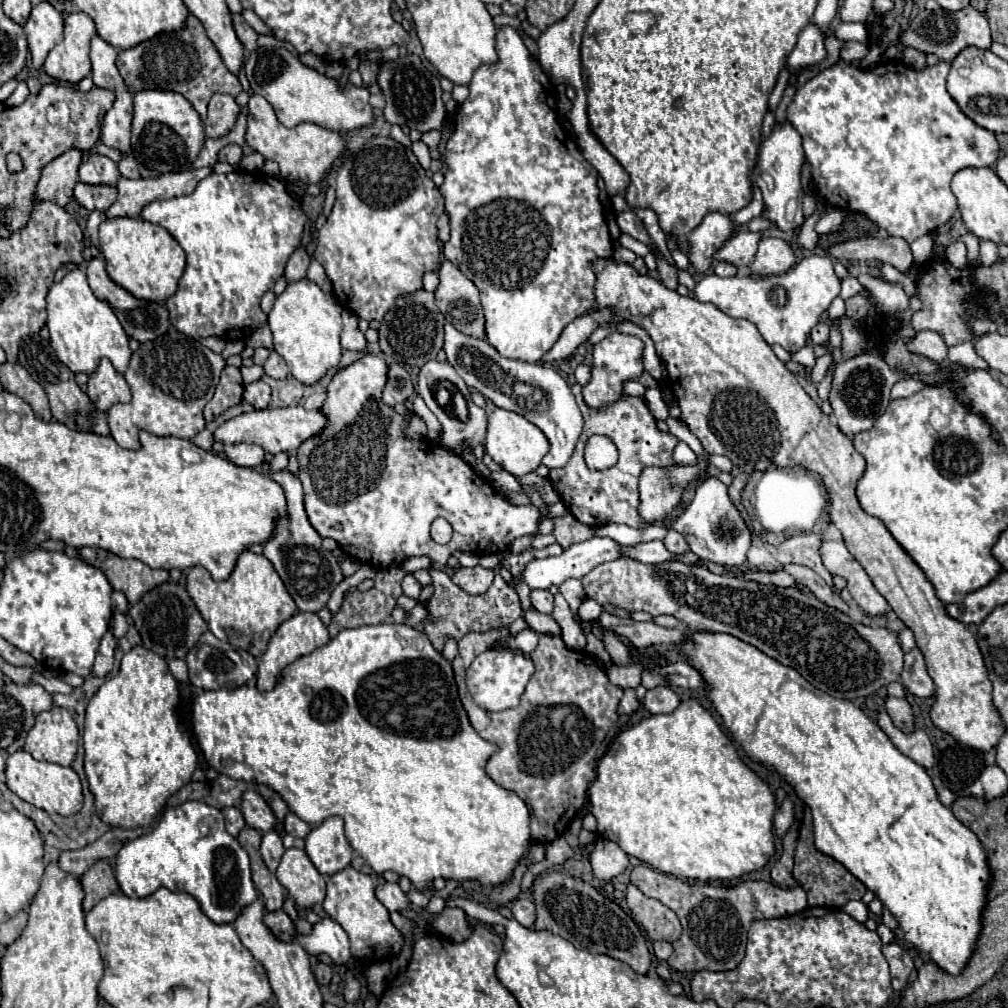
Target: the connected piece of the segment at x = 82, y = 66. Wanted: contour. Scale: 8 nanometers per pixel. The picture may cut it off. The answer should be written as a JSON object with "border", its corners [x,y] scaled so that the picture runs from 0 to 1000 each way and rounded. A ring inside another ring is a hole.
{"border":[[[83,12],[67,14],[63,20],[63,38],[58,42],[44,62],[44,71],[56,79],[77,83],[89,73],[89,40],[95,36],[95,26]]]}

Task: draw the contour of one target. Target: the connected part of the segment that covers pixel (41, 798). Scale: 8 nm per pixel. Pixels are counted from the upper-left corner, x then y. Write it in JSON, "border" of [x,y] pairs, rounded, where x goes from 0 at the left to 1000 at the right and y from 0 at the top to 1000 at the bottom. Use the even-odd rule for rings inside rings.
{"border":[[[18,744],[8,750],[6,756],[6,778],[8,782],[18,788],[22,794],[34,798],[36,802],[46,804],[48,808],[60,808],[60,810],[71,810],[81,804],[81,778],[77,768],[71,762],[63,762],[60,758],[40,756],[32,752],[26,744]]]}

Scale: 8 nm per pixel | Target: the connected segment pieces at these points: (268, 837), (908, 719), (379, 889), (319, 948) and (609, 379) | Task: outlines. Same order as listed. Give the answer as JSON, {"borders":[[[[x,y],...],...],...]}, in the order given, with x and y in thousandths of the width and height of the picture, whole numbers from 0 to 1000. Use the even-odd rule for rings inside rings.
{"borders":[[[[268,823],[262,827],[260,831],[260,841],[258,841],[258,847],[266,859],[268,865],[274,865],[276,857],[278,857],[278,851],[282,847],[282,839],[280,839],[280,831],[276,829],[276,825]]],[[[881,690],[879,692],[879,704],[885,710],[887,720],[891,720],[895,726],[901,728],[907,724],[907,708],[905,708],[905,702],[903,702],[899,692]]],[[[377,875],[375,879],[373,879],[373,889],[375,889],[375,893],[387,903],[387,905],[399,905],[399,903],[403,903],[405,901],[405,891],[403,891],[403,887],[397,883],[397,879],[395,877],[391,877],[391,875]]],[[[325,909],[319,911],[319,915],[312,917],[310,927],[306,929],[296,927],[292,933],[298,938],[302,938],[306,946],[312,946],[312,948],[325,946],[333,956],[343,956],[349,948],[343,923],[339,923],[339,919]]],[[[607,329],[603,335],[595,337],[589,343],[587,377],[579,383],[581,401],[589,403],[589,405],[599,405],[599,403],[611,399],[617,393],[617,381],[621,377],[631,377],[639,369],[637,349],[639,349],[639,339],[633,333],[627,333],[627,331]]]]}

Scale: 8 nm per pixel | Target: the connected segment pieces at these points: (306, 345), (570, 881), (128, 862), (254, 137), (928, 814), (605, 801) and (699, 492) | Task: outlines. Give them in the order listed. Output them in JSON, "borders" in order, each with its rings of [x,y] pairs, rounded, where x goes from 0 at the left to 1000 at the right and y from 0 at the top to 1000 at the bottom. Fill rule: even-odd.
{"borders":[[[[306,276],[290,280],[284,284],[282,292],[278,292],[266,312],[266,321],[270,327],[272,347],[284,357],[288,371],[304,383],[317,379],[327,365],[337,359],[339,343],[339,304],[329,292],[319,290]]],[[[548,865],[530,877],[530,897],[534,905],[532,923],[554,927],[569,935],[571,940],[579,940],[587,946],[601,946],[617,952],[633,966],[641,966],[645,962],[645,942],[631,915],[609,893],[597,889],[585,877]]],[[[183,796],[175,802],[167,802],[147,829],[139,829],[127,835],[115,849],[115,873],[119,877],[119,883],[129,891],[145,891],[157,881],[187,885],[198,895],[204,909],[214,917],[232,915],[238,903],[250,897],[256,889],[248,871],[248,853],[244,843],[236,837],[234,831],[224,825],[220,806],[202,796]]],[[[250,93],[246,101],[246,131],[244,131],[244,141],[248,143],[250,149],[258,151],[264,159],[272,159],[278,165],[278,177],[284,181],[302,181],[302,183],[319,183],[327,169],[329,163],[341,153],[343,143],[341,137],[331,131],[323,129],[319,125],[302,121],[296,123],[294,127],[284,127],[276,121],[272,107],[264,97],[258,93]]],[[[688,627],[688,637],[679,637],[673,639],[673,645],[679,647],[683,651],[683,657],[692,663],[698,671],[698,675],[704,681],[704,694],[708,698],[708,702],[712,704],[712,708],[718,712],[720,722],[728,728],[728,732],[734,736],[734,740],[738,742],[738,746],[746,752],[752,754],[756,758],[760,758],[764,764],[770,764],[772,768],[776,768],[780,772],[782,778],[788,780],[790,788],[804,800],[806,804],[806,812],[808,812],[808,837],[813,845],[825,849],[827,853],[831,853],[833,857],[837,857],[861,883],[865,883],[869,887],[869,891],[873,891],[873,895],[885,905],[885,909],[891,913],[897,931],[911,942],[923,948],[923,952],[937,964],[950,968],[956,958],[960,956],[962,948],[968,942],[970,937],[970,929],[974,925],[974,905],[980,897],[980,881],[984,875],[984,865],[980,859],[980,851],[978,851],[978,843],[974,839],[974,835],[970,833],[970,829],[958,821],[946,808],[942,802],[938,802],[933,794],[931,788],[925,780],[923,770],[919,768],[919,764],[909,758],[907,754],[903,754],[901,750],[897,750],[885,736],[883,732],[871,722],[871,718],[861,712],[853,702],[849,702],[843,694],[829,694],[823,688],[808,683],[800,673],[796,673],[792,669],[792,665],[784,663],[784,661],[776,661],[772,655],[756,649],[752,643],[724,631],[724,629],[702,629],[702,627]]],[[[688,692],[677,696],[667,708],[653,708],[653,710],[645,710],[639,712],[637,716],[625,720],[623,724],[615,726],[615,730],[611,732],[613,736],[613,744],[607,750],[599,750],[593,756],[593,764],[591,764],[591,774],[587,776],[585,784],[583,784],[583,792],[585,792],[585,806],[591,810],[593,813],[593,827],[601,833],[609,833],[615,837],[615,841],[625,847],[635,851],[637,855],[649,859],[655,865],[667,867],[671,871],[683,871],[683,873],[696,873],[696,875],[704,875],[704,873],[726,873],[726,871],[734,871],[738,867],[744,867],[748,863],[754,863],[756,859],[762,857],[764,849],[770,845],[770,835],[768,835],[768,823],[766,823],[766,812],[772,804],[770,792],[766,788],[766,784],[762,782],[762,778],[748,766],[742,762],[742,758],[738,758],[738,754],[732,750],[730,740],[726,738],[726,734],[716,726],[714,718],[708,714],[708,710]]],[[[708,472],[694,478],[685,502],[681,502],[681,506],[667,518],[665,524],[673,526],[681,534],[685,546],[696,556],[704,556],[716,562],[736,562],[740,558],[740,548],[746,542],[746,528],[734,506],[726,500],[722,482]]]]}

